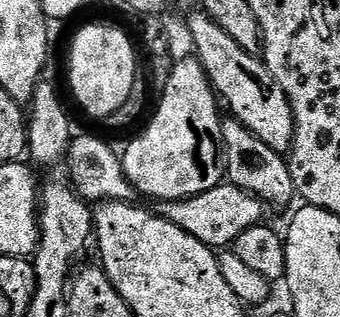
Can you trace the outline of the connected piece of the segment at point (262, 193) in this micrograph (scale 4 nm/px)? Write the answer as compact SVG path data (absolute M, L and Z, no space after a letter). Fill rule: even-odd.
M225 117L220 127L224 141L224 173L227 181L248 191L269 207L290 205L292 198L297 197L297 192L285 155L274 152L274 148L262 144L262 140L258 140L258 136L254 136L254 132L250 132L250 128L242 125L237 118Z

